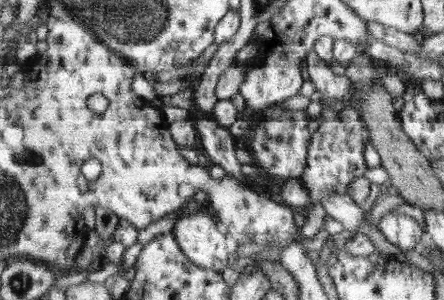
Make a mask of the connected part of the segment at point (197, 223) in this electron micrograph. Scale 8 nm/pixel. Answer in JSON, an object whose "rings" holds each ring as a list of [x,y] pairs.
{"rings":[[[204,211],[194,215],[183,213],[176,222],[173,234],[183,253],[195,265],[221,273],[229,267],[231,258],[227,236],[221,232],[219,225]]]}

